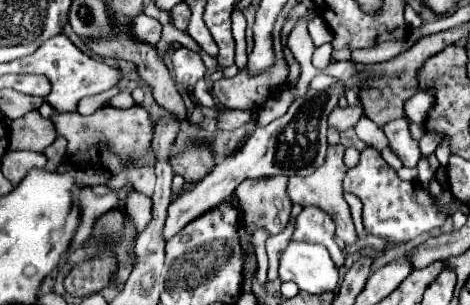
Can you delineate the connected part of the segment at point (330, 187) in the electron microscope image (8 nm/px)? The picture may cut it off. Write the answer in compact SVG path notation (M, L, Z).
M328 145L328 155L326 155L326 161L324 161L322 167L318 167L308 177L290 177L288 179L288 195L290 195L292 203L298 203L302 207L318 205L322 211L326 211L334 219L336 235L344 243L354 243L358 237L356 237L356 231L354 231L354 225L352 225L350 207L344 201L344 191L342 191L342 179L344 179L346 171L348 171L348 167L342 161L342 155L344 155L344 147L342 145Z

